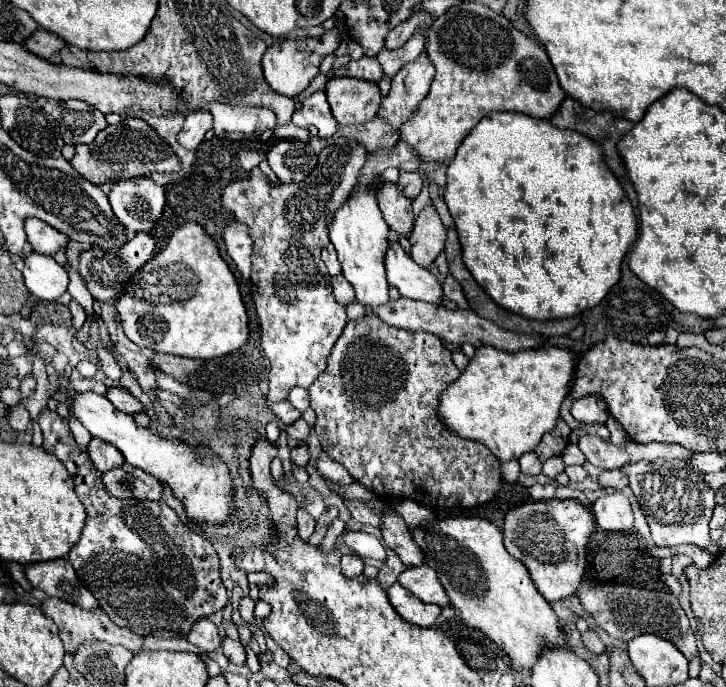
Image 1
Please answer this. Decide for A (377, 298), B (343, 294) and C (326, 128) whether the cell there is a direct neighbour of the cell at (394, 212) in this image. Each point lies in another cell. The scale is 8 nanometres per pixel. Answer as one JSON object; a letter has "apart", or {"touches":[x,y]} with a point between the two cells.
{"A":{"touches":[380,210]},"B":"apart","C":"apart"}

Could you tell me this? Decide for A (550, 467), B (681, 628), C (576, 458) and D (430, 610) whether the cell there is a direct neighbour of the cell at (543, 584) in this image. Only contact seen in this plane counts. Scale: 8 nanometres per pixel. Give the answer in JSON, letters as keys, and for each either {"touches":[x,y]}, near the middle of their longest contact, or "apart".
{"A":"apart","B":{"touches":[579,585]},"C":"apart","D":"apart"}

